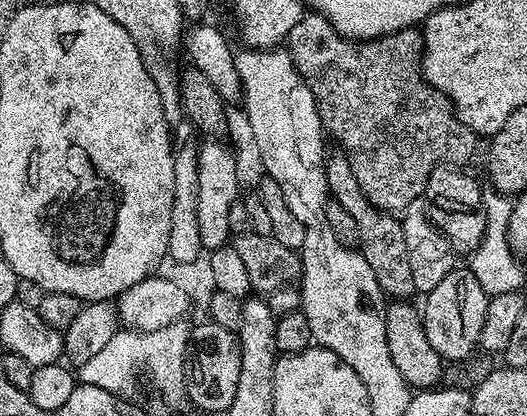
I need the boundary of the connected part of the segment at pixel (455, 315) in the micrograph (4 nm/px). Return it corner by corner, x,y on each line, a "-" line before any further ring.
469,269
450,271
436,289
425,292
426,304
420,307
424,333
428,333
428,342
443,360
466,359
475,354
480,328
484,325
487,298
485,289

